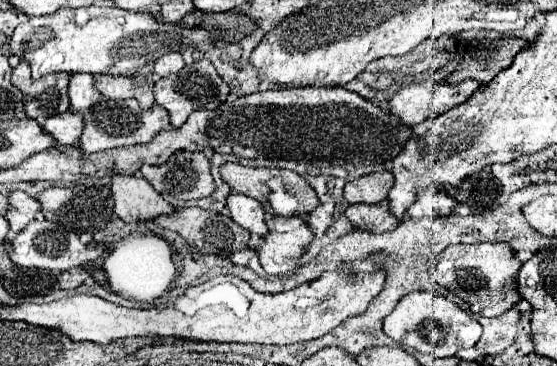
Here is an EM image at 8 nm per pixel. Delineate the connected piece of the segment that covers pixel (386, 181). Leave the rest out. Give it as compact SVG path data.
M389 171L373 173L349 181L345 185L345 201L347 203L381 203L387 199L393 187L393 175Z

